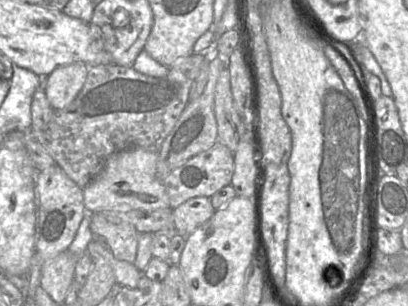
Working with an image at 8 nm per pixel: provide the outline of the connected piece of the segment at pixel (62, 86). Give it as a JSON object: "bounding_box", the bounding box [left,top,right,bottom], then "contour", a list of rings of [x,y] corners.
{"bounding_box":[43,62,89,110],"contour":[[[76,62],[56,68],[43,81],[47,100],[54,110],[70,105],[86,81],[89,66]]]}

